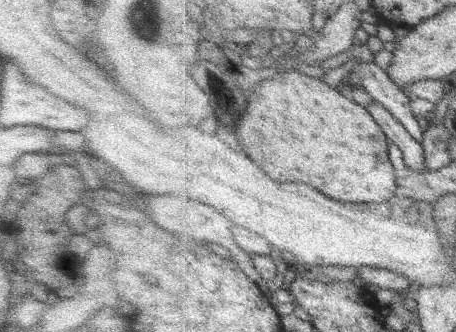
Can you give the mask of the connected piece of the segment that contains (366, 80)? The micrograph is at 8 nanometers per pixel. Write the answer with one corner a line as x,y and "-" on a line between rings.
375,62
363,63
354,67
363,74
363,88
374,98
375,102
385,106
421,143
425,139
418,116
412,112
411,96
403,91
390,76
387,70

